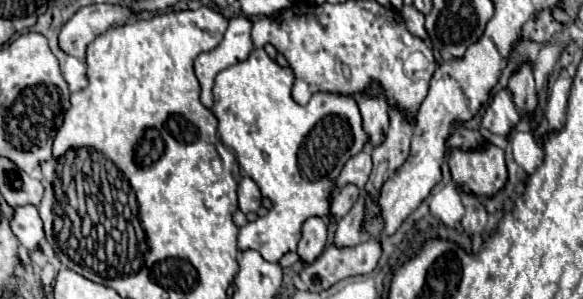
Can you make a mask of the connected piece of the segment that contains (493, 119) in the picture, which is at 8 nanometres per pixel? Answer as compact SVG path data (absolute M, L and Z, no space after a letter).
M502 89L494 95L492 103L486 107L482 117L482 127L494 135L508 135L510 129L518 123L518 119L520 113L514 101L510 101L510 91Z

